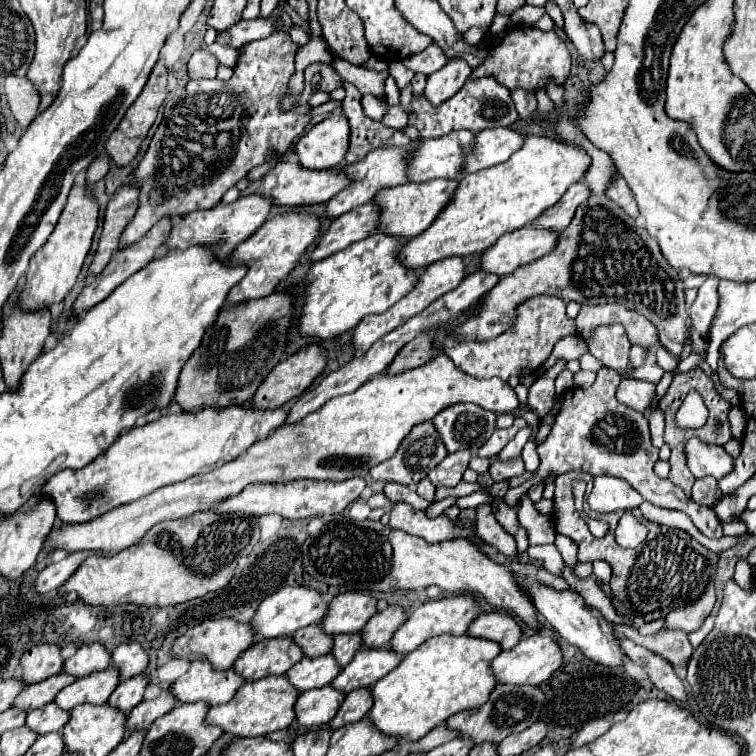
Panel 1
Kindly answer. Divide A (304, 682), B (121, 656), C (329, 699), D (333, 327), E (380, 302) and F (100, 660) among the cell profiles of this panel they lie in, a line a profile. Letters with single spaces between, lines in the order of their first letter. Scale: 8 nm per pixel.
A
B
C
D E
F

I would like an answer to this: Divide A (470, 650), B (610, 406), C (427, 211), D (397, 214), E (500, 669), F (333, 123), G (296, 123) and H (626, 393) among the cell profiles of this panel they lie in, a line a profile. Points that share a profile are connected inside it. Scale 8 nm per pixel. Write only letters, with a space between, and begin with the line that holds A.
A
B
C D
E
F
G
H

